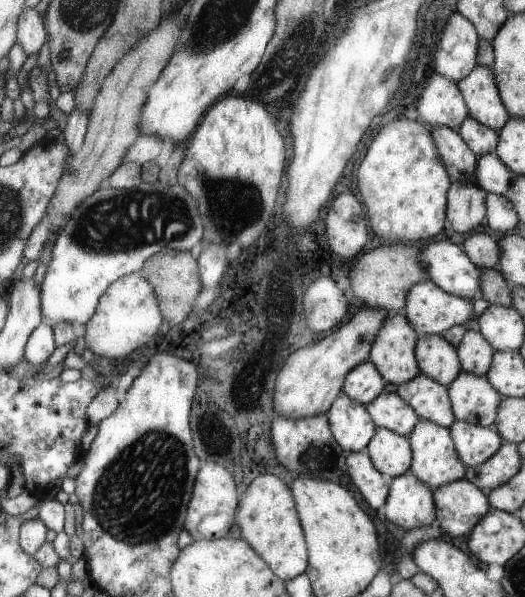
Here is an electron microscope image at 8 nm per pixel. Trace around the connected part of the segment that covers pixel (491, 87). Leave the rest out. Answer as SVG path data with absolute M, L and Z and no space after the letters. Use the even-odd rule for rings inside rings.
M476 65L456 85L467 103L468 116L493 130L501 129L508 120L508 111L501 102L495 75L488 66Z

